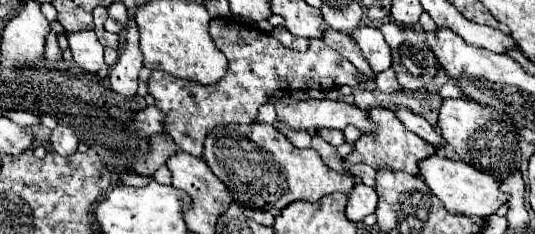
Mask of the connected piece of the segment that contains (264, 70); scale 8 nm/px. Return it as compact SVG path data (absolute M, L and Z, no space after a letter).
M215 18L211 20L211 38L217 48L229 60L229 70L225 78L211 86L201 86L189 80L173 78L171 74L155 70L149 76L149 94L155 98L155 106L165 114L167 134L175 140L175 144L195 156L201 158L203 142L207 134L221 124L255 124L257 110L277 90L331 90L333 86L355 86L355 66L343 60L339 54L333 56L333 50L325 46L323 40L311 40L311 46L305 52L295 52L285 48L277 38L265 34L261 30L251 30L235 18Z

